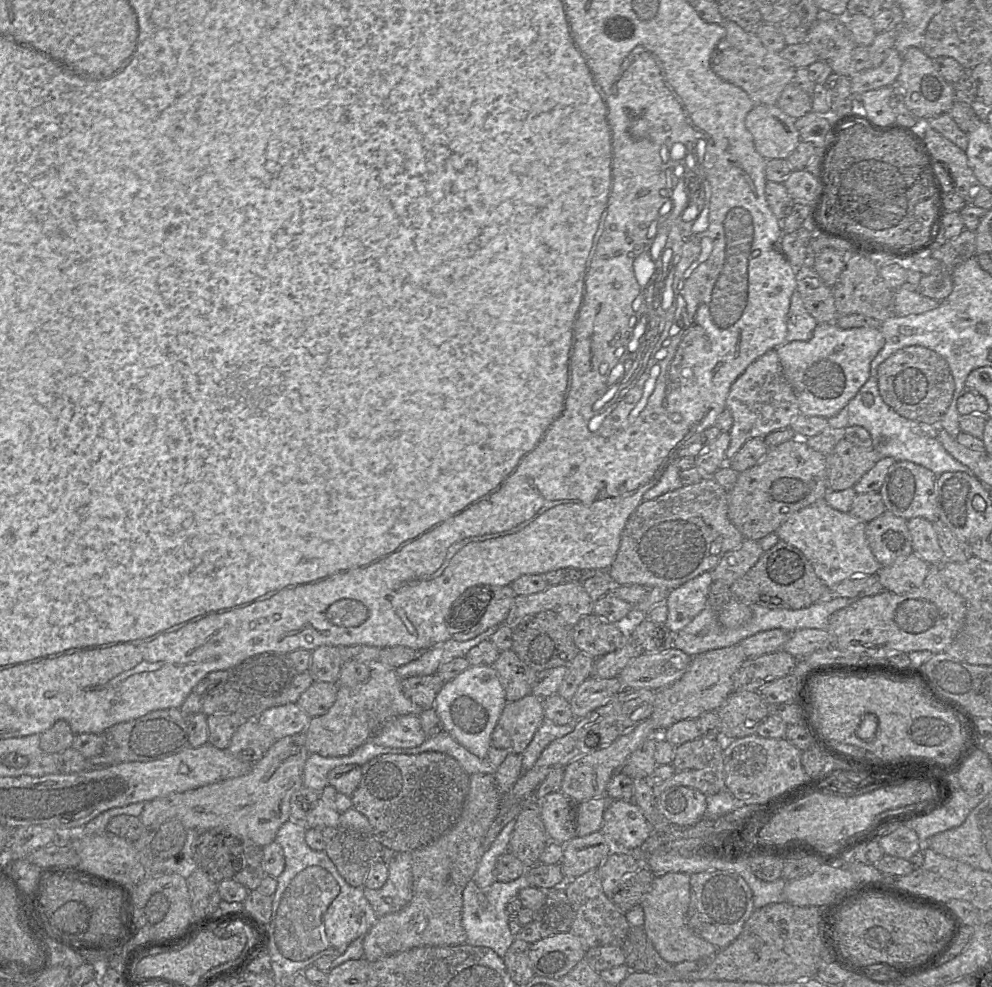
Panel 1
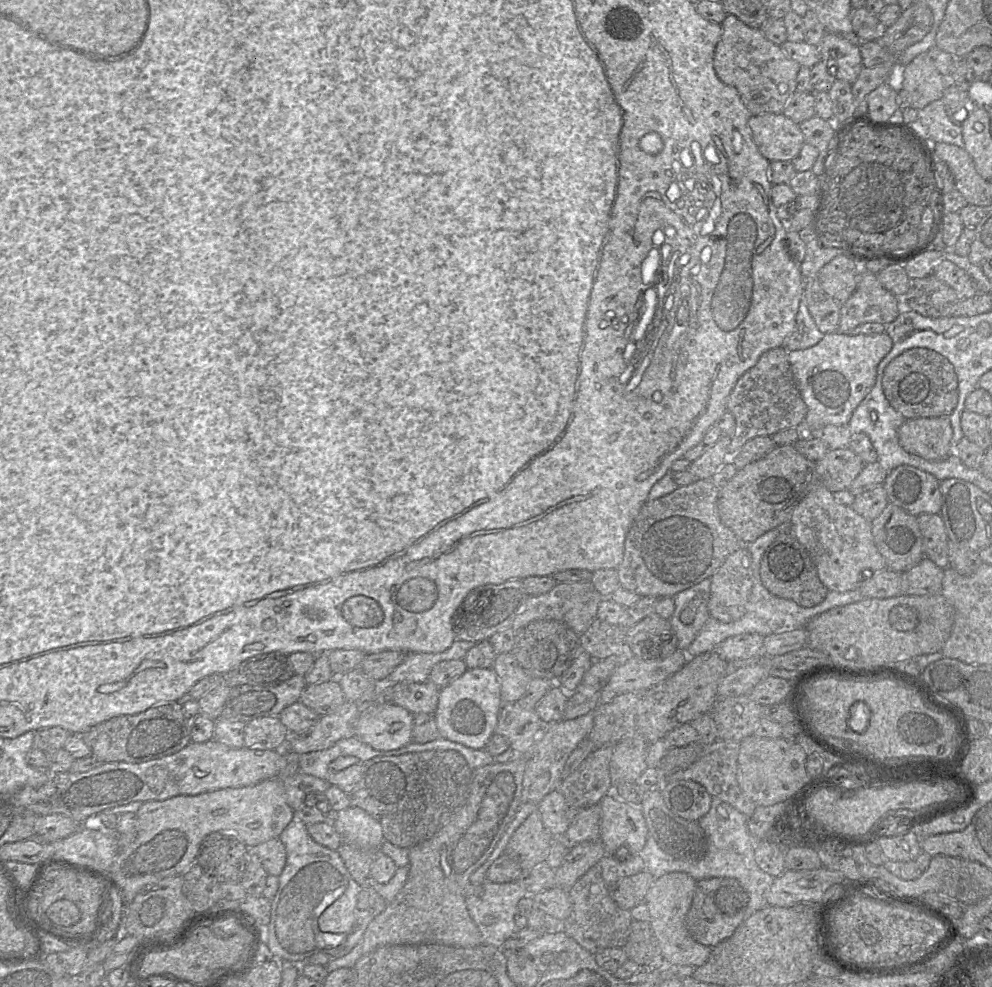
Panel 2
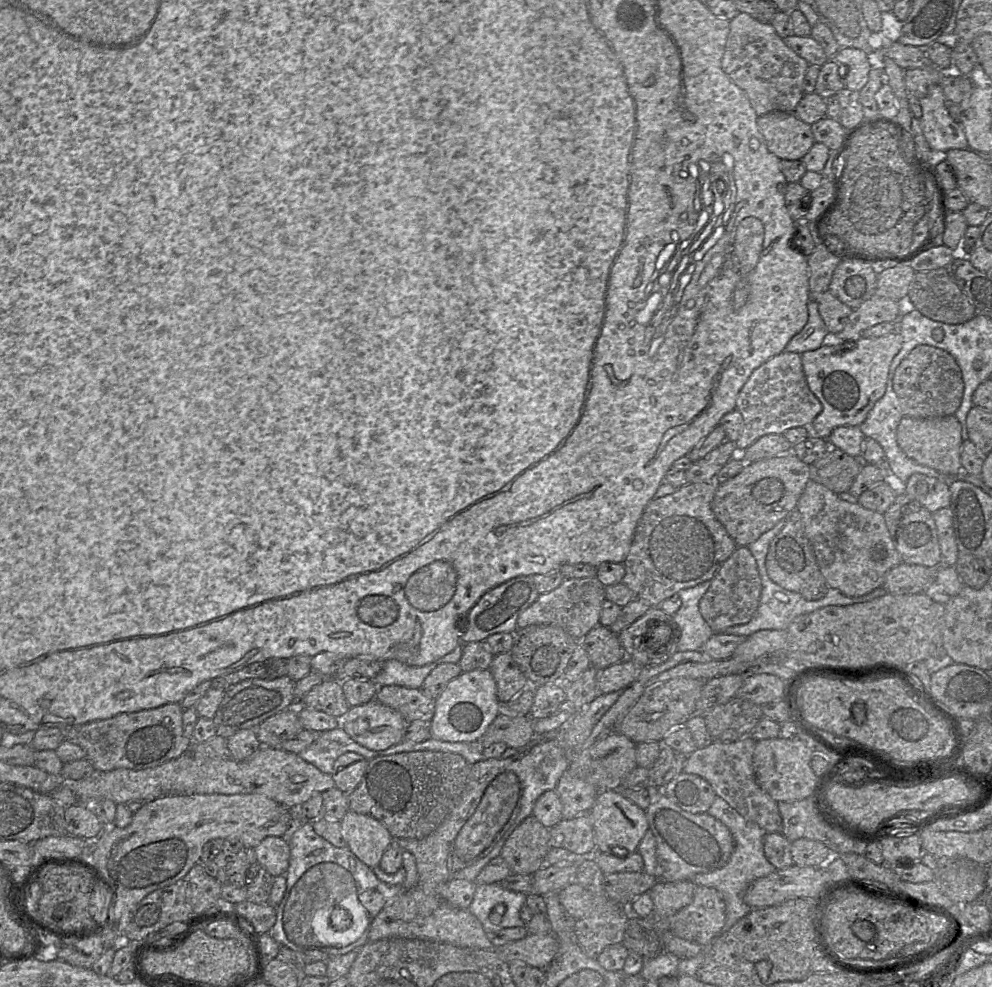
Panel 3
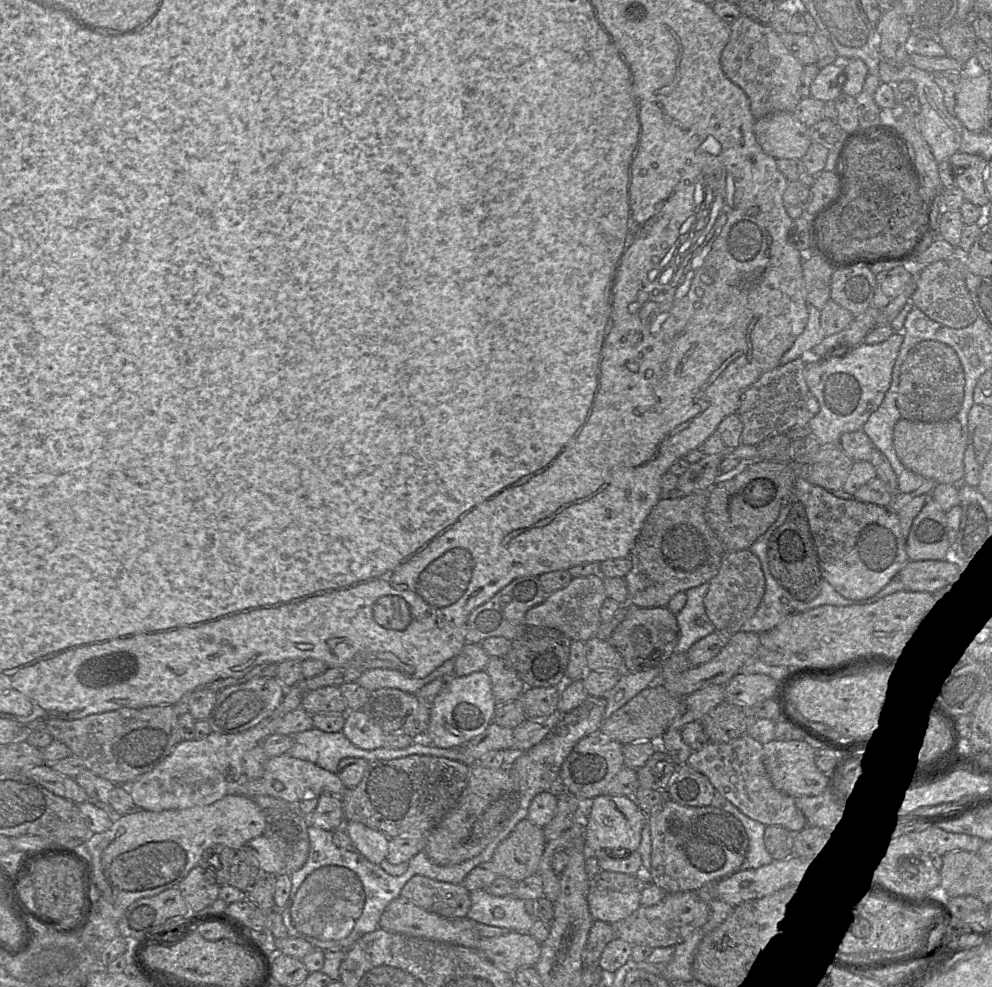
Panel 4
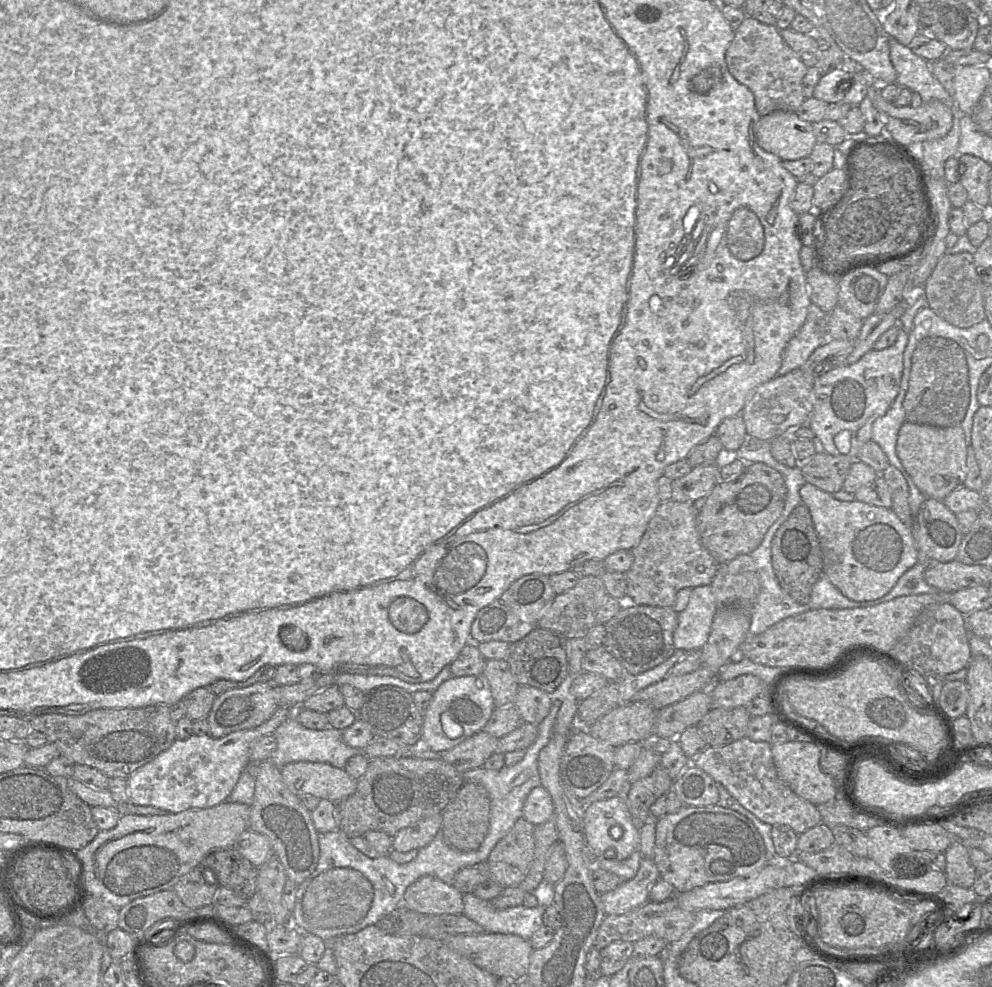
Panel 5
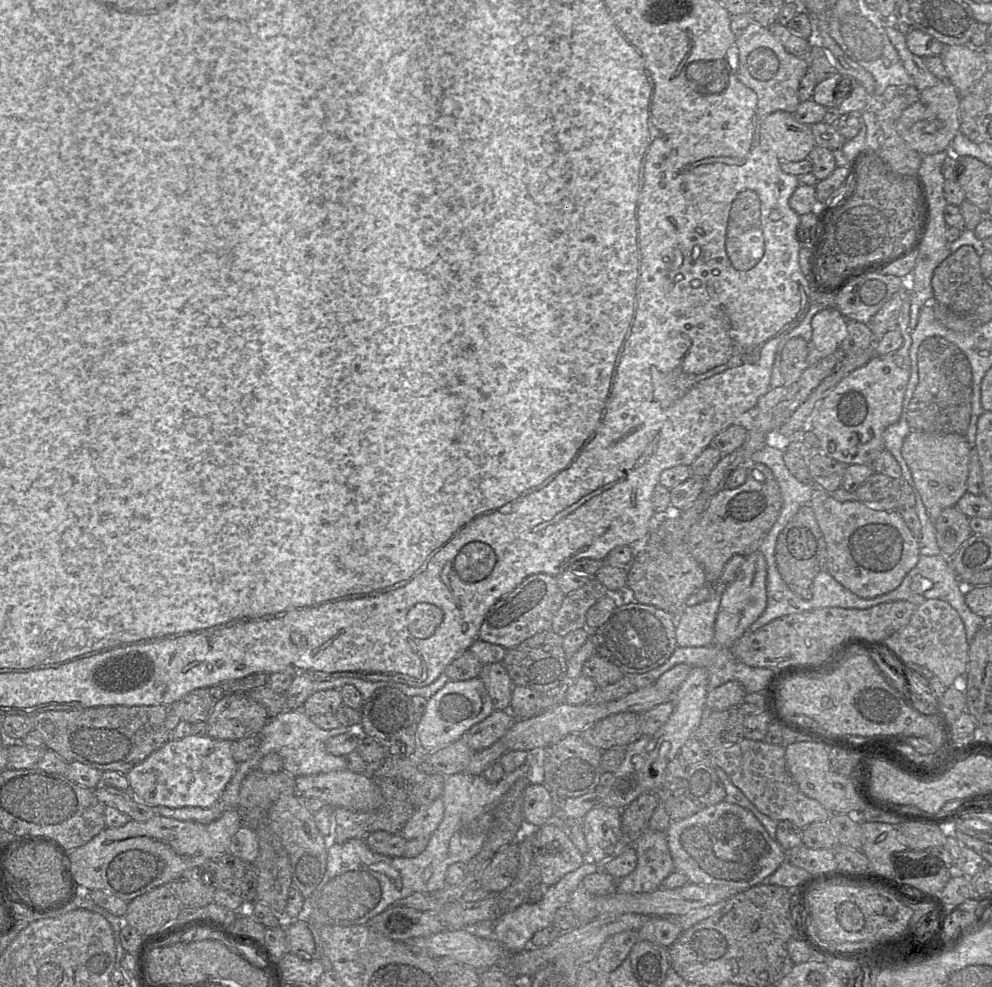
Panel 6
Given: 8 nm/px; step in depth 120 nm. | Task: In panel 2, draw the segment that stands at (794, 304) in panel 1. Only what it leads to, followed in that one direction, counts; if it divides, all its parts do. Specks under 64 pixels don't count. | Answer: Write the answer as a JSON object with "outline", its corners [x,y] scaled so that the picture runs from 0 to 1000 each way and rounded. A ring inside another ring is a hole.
{"outline":[[[807,304],[802,318],[800,335],[787,351],[793,357],[809,355],[823,350],[832,338],[823,330],[811,304]]]}

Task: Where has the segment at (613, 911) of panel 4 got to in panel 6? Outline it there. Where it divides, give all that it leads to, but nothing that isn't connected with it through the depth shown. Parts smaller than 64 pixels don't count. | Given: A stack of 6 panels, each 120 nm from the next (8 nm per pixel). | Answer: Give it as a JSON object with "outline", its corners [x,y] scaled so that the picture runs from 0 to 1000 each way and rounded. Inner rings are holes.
{"outline":[[[651,840],[639,854],[642,864],[642,877],[638,883],[622,893],[621,904],[652,905],[666,899],[668,892],[679,880],[677,867],[674,862],[671,842]]]}

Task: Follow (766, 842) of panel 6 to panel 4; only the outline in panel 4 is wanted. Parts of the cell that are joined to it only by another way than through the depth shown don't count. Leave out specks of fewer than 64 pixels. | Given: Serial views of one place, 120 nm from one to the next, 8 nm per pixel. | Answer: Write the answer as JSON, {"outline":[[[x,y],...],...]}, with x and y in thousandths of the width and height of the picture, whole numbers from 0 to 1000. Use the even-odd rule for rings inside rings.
{"outline":[[[676,810],[661,818],[652,826],[652,835],[656,845],[656,877],[652,884],[648,884],[652,893],[666,900],[671,906],[683,904],[702,904],[712,896],[720,896],[729,889],[733,889],[744,882],[749,876],[755,860],[755,850],[747,833],[736,824],[724,820],[720,817],[711,818],[691,818],[677,812]]]}

